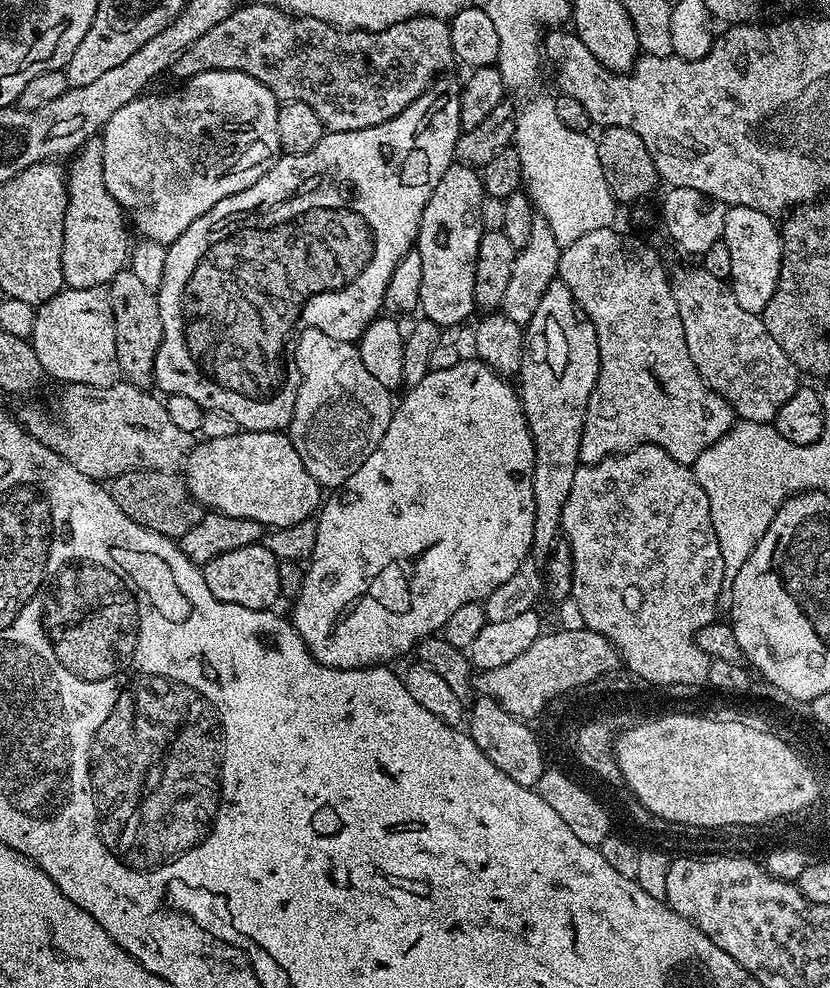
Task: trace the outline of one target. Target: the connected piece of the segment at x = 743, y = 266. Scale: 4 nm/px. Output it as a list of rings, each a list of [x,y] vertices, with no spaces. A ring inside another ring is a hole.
[[[729,207],[724,213],[724,235],[726,246],[730,246],[730,287],[738,306],[742,310],[763,313],[780,281],[780,259],[784,251],[780,245],[780,228],[767,212],[753,208]]]

